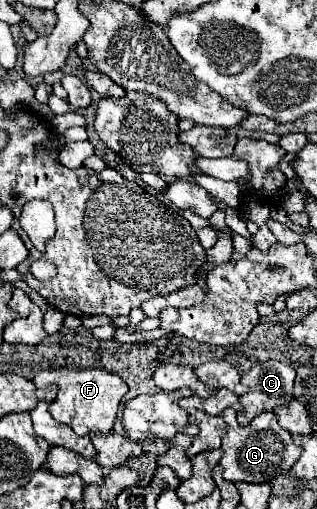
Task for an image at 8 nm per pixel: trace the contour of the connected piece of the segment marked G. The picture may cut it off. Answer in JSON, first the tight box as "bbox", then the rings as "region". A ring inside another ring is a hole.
{"bbox":[220,409,300,483],"region":[[[224,409],[222,413],[224,421],[228,423],[228,433],[222,439],[224,457],[220,459],[220,465],[224,467],[224,479],[238,483],[270,483],[274,477],[284,475],[292,469],[292,465],[300,457],[300,445],[294,443],[292,435],[282,429],[276,421],[274,411],[262,411],[258,413],[246,427],[236,423],[236,411]]]}

